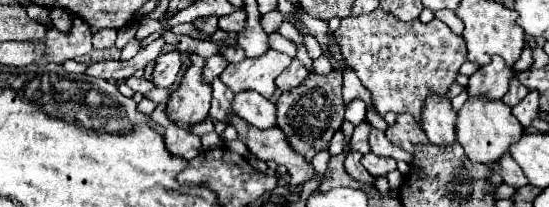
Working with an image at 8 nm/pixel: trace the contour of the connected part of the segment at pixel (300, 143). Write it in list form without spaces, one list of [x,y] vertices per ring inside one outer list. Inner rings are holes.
[[[330,71],[328,75],[310,73],[298,89],[290,89],[282,93],[276,101],[276,121],[282,133],[286,135],[286,141],[290,147],[300,153],[306,161],[310,161],[318,151],[328,149],[332,135],[336,133],[336,127],[332,121],[338,121],[338,129],[344,119],[344,101],[342,101],[342,73]]]

